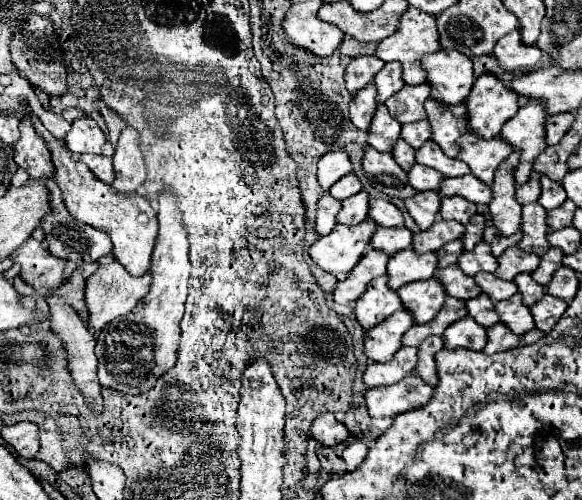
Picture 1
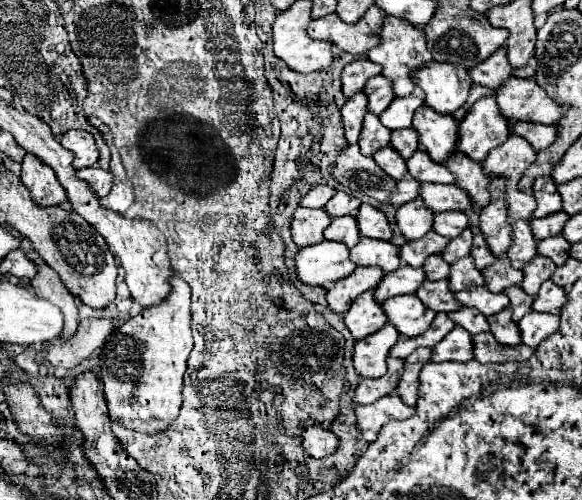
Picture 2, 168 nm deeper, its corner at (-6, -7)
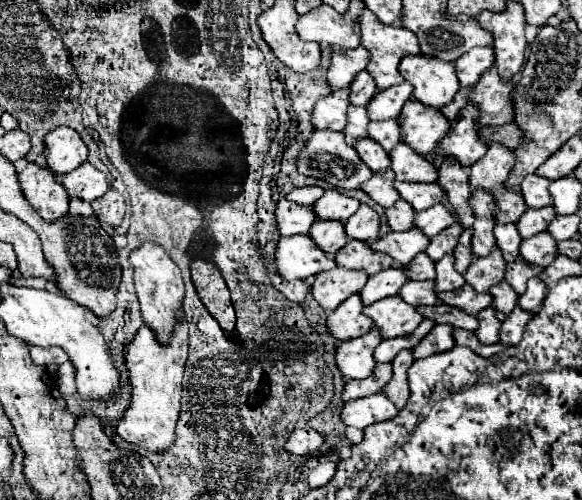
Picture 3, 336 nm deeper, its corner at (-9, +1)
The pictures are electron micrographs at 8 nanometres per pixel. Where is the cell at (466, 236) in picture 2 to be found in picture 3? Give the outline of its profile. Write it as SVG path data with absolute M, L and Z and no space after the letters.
M454 222L446 230L442 230L438 236L434 236L424 252L428 254L428 258L432 262L438 262L444 254L450 254L454 250L454 244L458 242L460 234L462 234L462 226L458 222Z

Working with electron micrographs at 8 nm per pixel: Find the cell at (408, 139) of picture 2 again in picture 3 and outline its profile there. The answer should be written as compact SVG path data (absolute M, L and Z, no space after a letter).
M384 120L384 122L370 122L368 124L368 138L378 142L386 152L394 148L394 144L400 144L400 124L398 120Z

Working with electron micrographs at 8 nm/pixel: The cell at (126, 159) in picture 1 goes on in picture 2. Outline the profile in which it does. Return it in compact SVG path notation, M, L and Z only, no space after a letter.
M125 178L125 180L113 184L111 192L101 200L101 204L105 208L111 208L119 214L125 214L133 202L135 202L135 192L133 192L131 178Z

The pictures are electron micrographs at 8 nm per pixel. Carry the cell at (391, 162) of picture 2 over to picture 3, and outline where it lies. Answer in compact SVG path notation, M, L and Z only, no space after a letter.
M362 138L354 144L354 150L358 152L358 156L362 158L362 162L372 170L372 172L382 172L390 168L390 158L386 158L386 150L378 148L378 144L374 144L374 140L370 138Z

